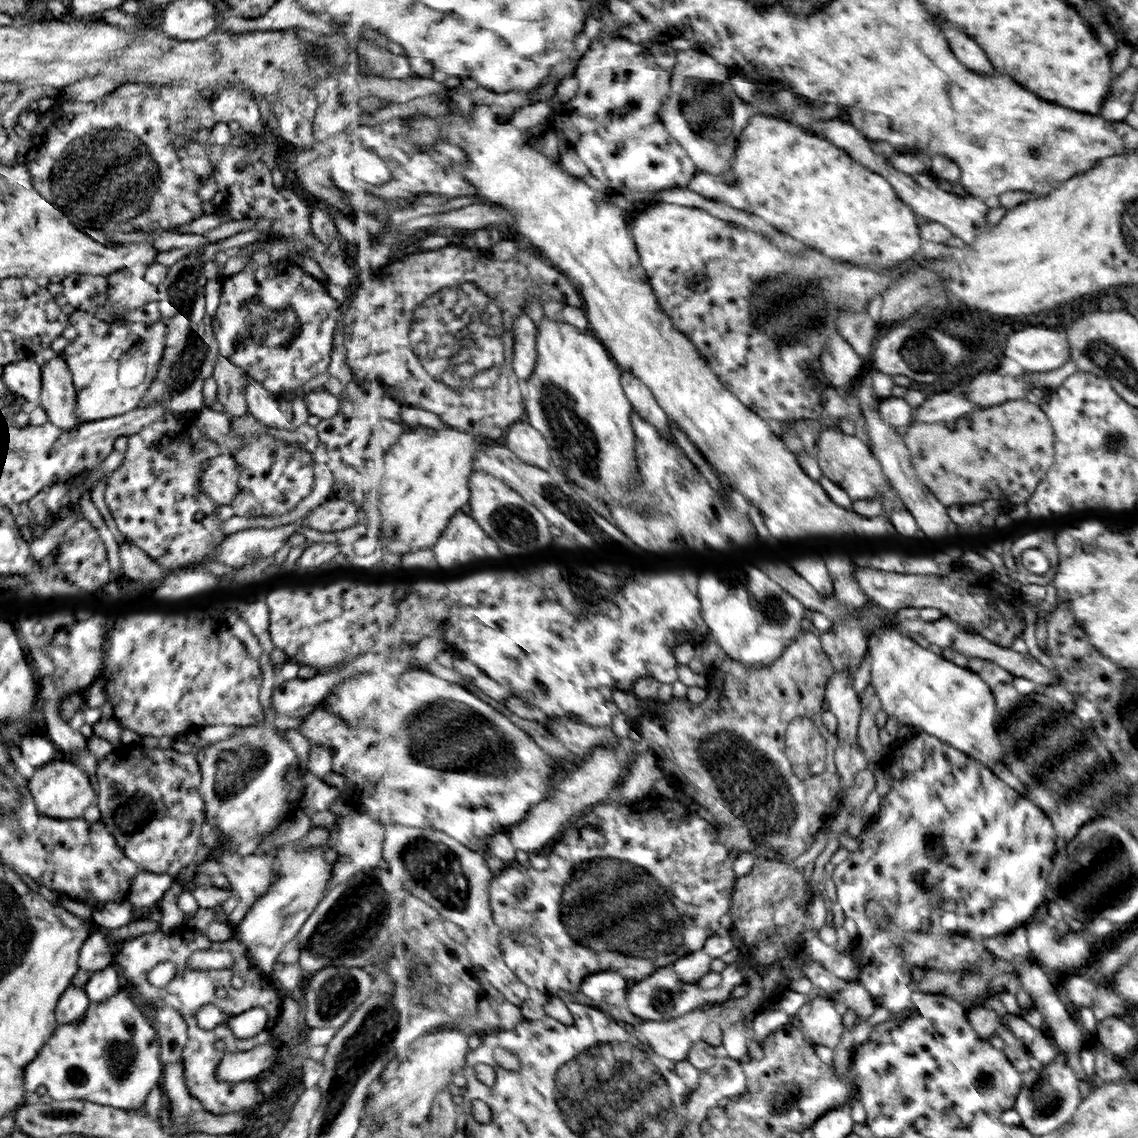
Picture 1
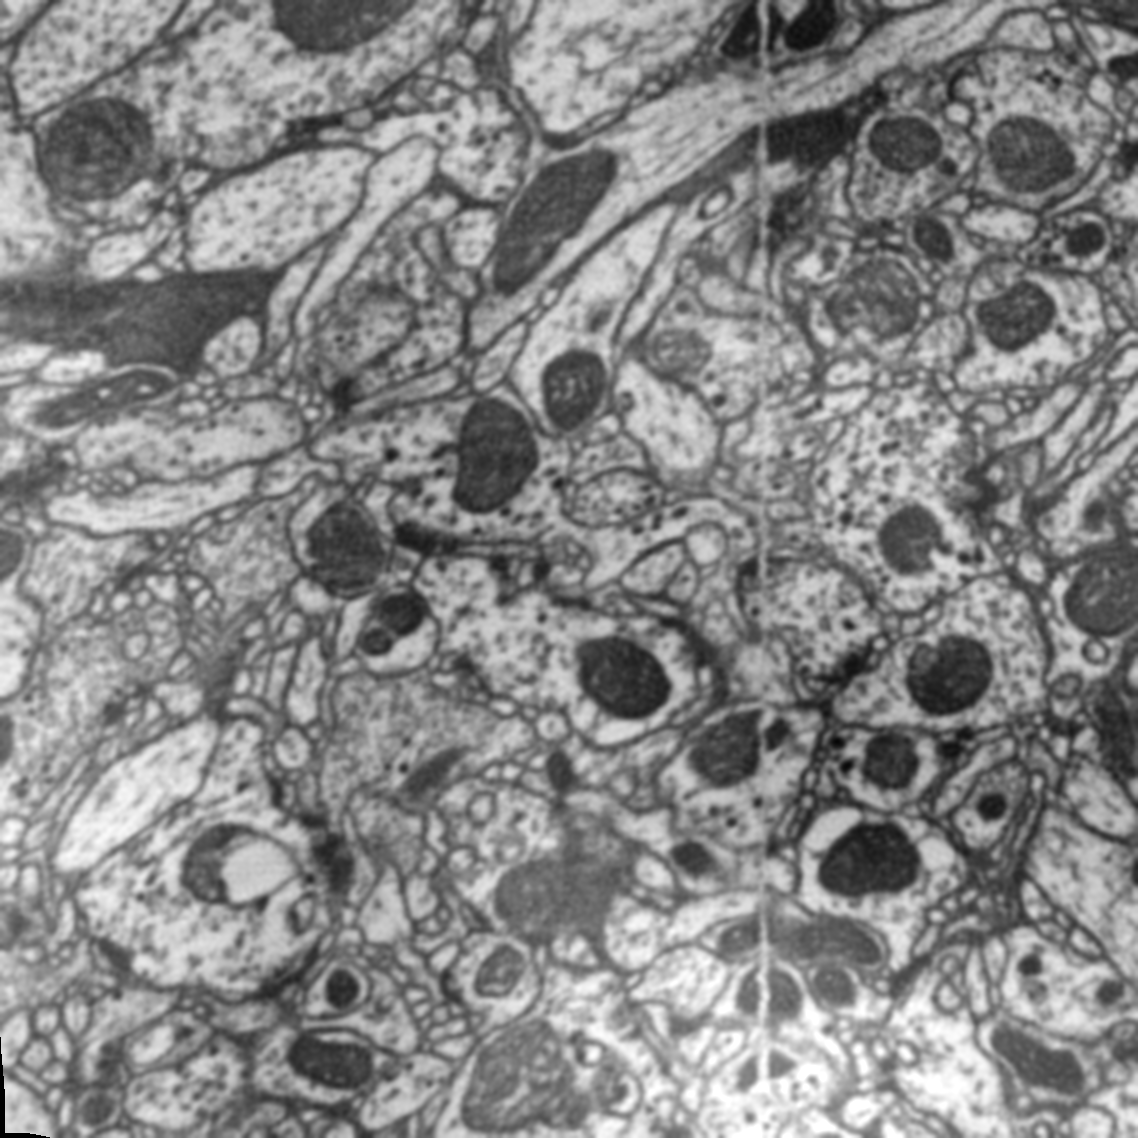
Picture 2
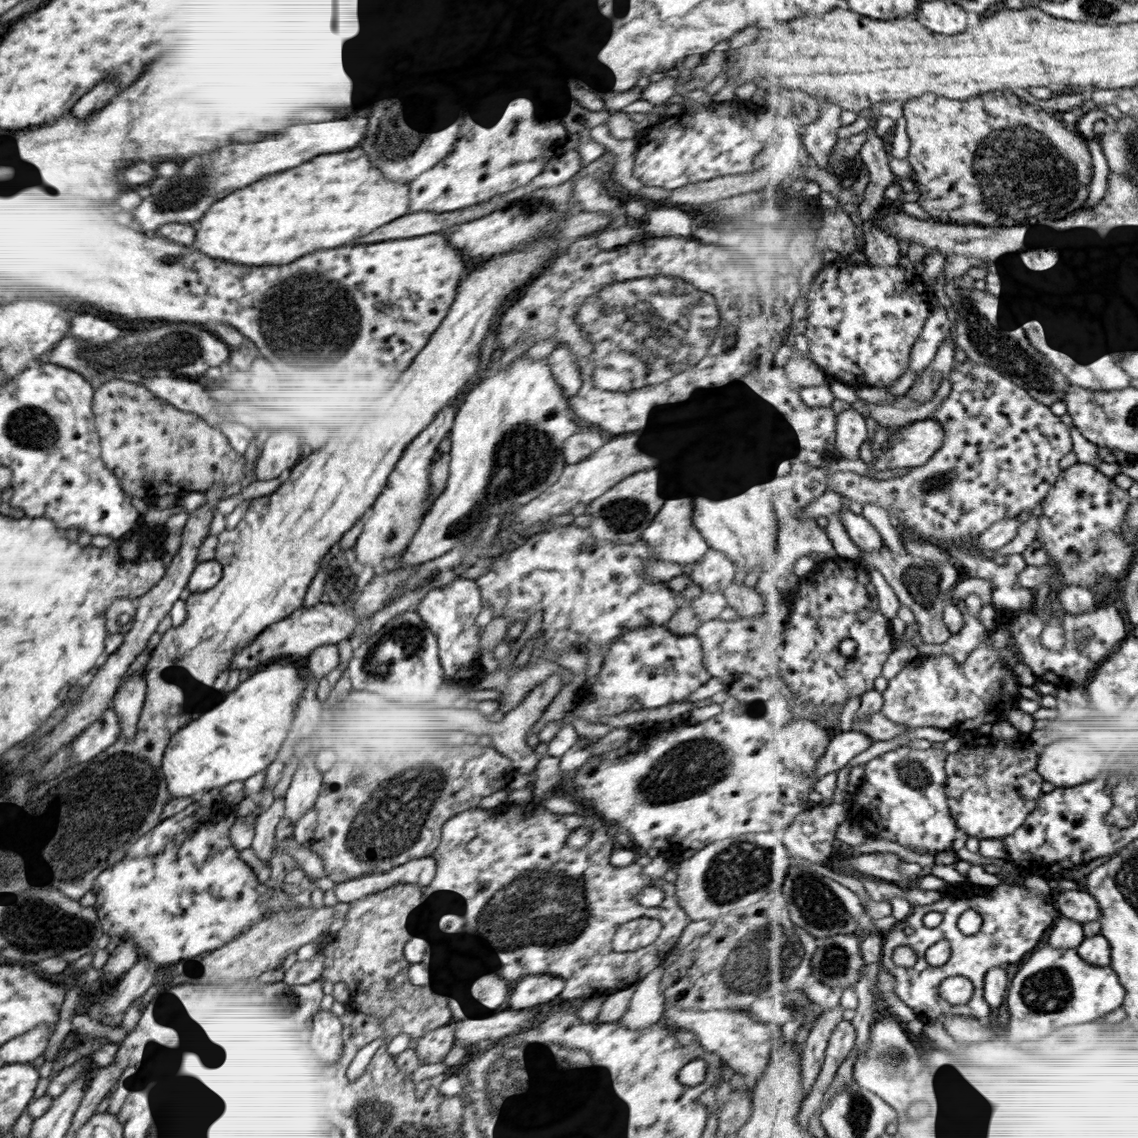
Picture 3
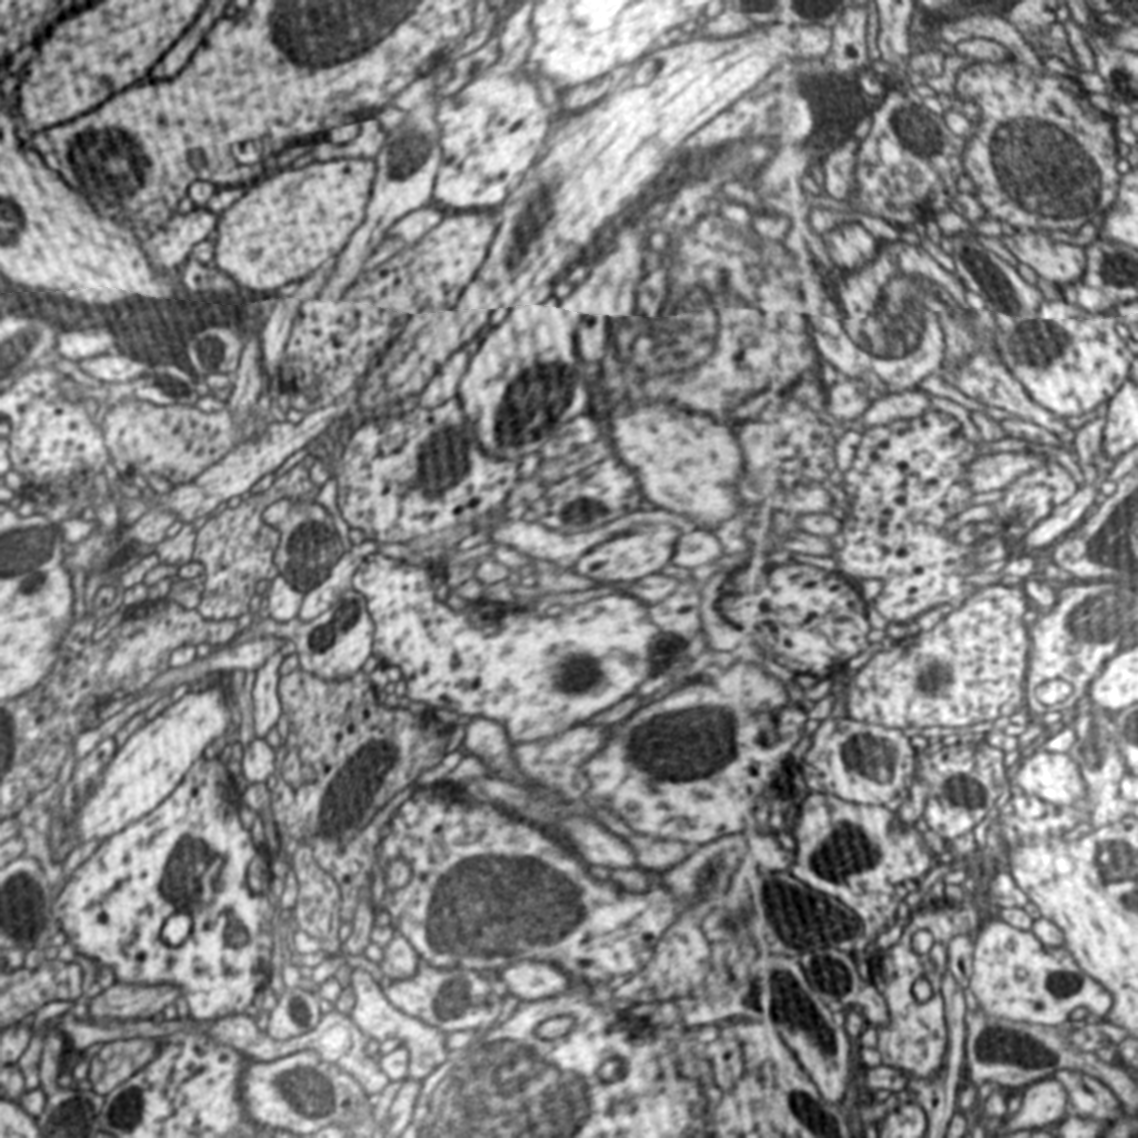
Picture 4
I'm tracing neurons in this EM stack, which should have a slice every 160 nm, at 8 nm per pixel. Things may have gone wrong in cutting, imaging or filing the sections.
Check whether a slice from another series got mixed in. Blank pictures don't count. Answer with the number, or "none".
none

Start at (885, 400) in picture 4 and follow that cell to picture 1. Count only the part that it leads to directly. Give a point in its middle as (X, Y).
(261, 406)

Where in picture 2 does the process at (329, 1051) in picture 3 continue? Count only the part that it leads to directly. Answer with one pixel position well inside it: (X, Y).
(339, 988)

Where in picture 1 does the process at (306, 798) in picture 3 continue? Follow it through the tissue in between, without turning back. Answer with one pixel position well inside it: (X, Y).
(841, 695)

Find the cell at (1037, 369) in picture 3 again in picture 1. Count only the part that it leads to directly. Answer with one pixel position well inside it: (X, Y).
(190, 349)

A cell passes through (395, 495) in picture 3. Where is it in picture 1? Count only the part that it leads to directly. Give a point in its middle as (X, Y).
(643, 399)

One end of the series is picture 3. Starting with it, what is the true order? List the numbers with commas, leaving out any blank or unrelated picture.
3, 1, 4, 2

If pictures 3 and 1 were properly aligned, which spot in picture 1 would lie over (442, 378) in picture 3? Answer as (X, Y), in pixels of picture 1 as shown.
(647, 365)

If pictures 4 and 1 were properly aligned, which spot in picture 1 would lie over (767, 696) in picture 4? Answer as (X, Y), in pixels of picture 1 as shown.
(353, 681)

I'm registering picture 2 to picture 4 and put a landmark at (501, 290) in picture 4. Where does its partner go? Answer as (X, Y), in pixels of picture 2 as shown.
(498, 294)

